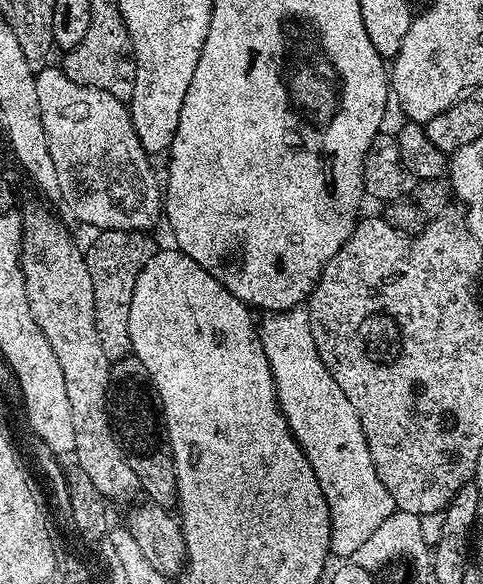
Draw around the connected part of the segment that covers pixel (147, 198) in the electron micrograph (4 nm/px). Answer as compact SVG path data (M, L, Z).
M47 65L36 74L37 97L41 104L41 121L45 125L45 137L49 137L49 153L53 153L53 165L57 168L57 185L59 186L58 198L63 199L67 206L67 211L79 223L88 223L89 226L95 227L99 231L146 231L152 230L151 226L155 222L160 222L161 216L165 211L165 195L161 190L161 179L155 176L155 171L151 168L153 163L152 156L147 154L147 150L141 145L137 137L137 129L133 129L133 121L128 104L124 100L113 97L101 89L93 89L85 85L77 85L65 77L65 73L58 66L51 67Z

